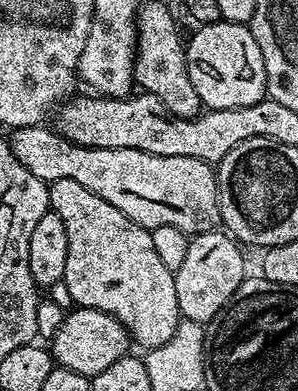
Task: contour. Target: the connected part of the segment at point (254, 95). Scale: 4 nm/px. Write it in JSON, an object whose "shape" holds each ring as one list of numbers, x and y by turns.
{"shape":[[220,21,196,26,194,30,185,43,187,76,193,81,200,104,213,111,257,105,267,95,267,78,265,61,250,26]]}

